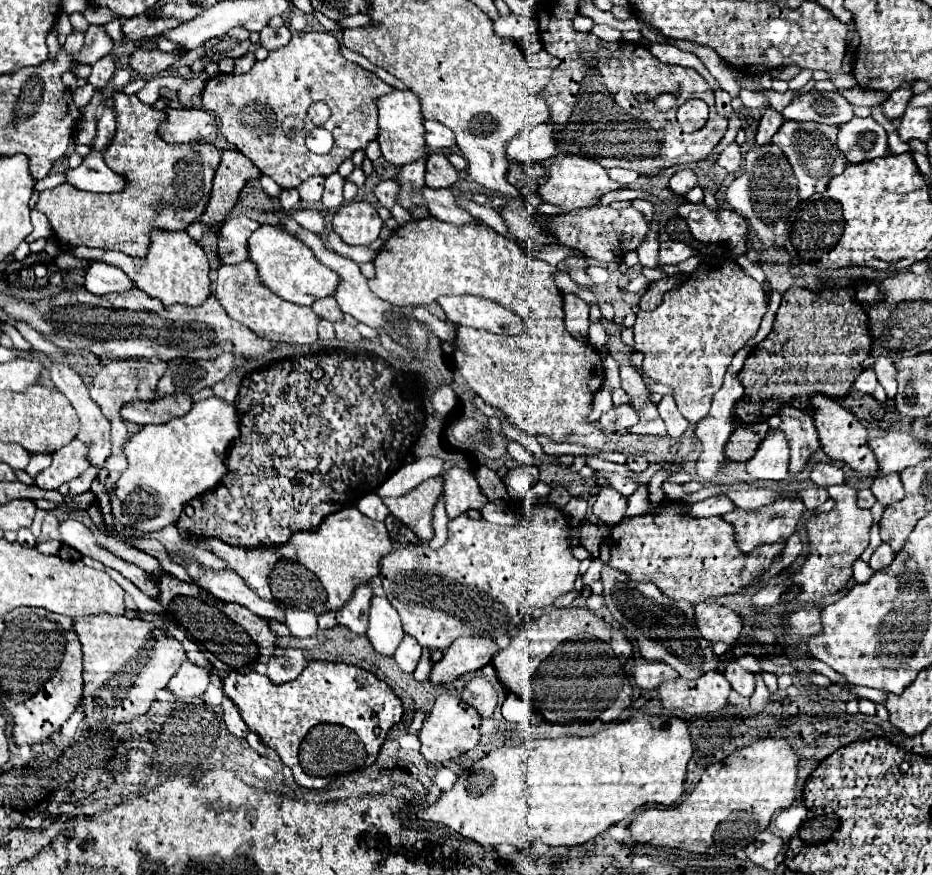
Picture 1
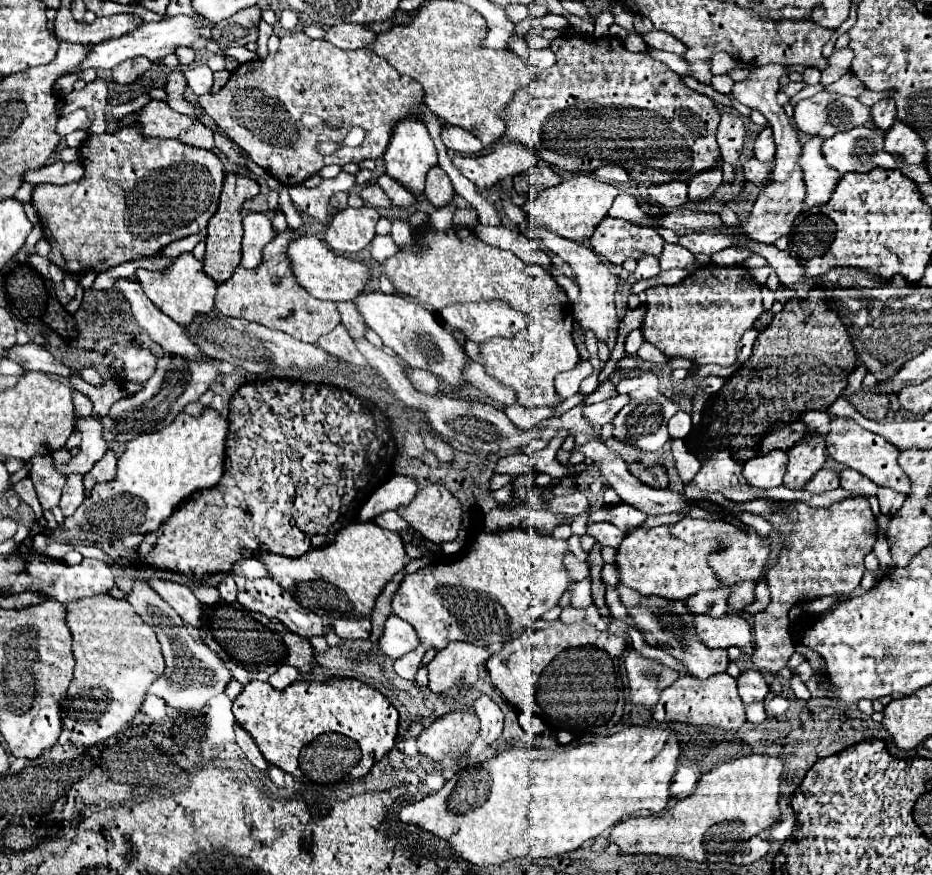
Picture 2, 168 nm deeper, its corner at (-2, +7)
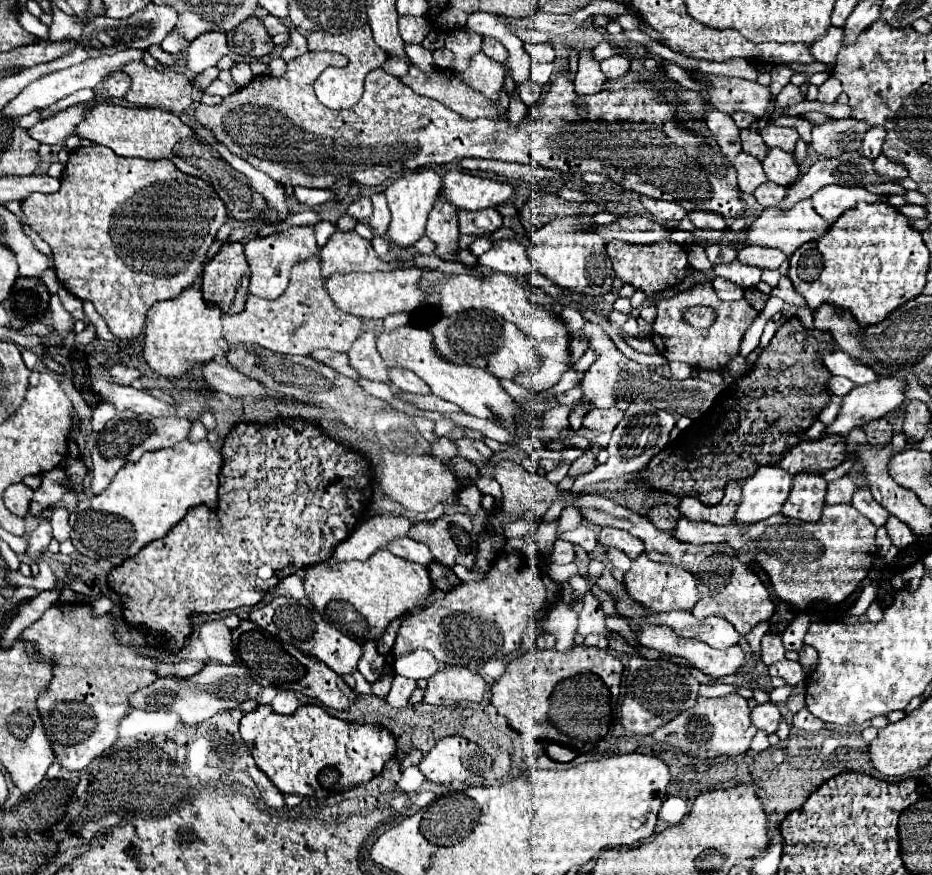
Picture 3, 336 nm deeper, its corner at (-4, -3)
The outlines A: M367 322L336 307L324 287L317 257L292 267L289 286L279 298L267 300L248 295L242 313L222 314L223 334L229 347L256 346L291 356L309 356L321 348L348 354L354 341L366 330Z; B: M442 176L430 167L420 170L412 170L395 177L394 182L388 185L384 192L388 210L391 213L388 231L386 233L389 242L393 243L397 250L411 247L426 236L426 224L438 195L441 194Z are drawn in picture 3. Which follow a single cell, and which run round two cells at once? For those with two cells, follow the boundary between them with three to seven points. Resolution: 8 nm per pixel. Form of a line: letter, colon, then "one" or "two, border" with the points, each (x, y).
A: one
B: one

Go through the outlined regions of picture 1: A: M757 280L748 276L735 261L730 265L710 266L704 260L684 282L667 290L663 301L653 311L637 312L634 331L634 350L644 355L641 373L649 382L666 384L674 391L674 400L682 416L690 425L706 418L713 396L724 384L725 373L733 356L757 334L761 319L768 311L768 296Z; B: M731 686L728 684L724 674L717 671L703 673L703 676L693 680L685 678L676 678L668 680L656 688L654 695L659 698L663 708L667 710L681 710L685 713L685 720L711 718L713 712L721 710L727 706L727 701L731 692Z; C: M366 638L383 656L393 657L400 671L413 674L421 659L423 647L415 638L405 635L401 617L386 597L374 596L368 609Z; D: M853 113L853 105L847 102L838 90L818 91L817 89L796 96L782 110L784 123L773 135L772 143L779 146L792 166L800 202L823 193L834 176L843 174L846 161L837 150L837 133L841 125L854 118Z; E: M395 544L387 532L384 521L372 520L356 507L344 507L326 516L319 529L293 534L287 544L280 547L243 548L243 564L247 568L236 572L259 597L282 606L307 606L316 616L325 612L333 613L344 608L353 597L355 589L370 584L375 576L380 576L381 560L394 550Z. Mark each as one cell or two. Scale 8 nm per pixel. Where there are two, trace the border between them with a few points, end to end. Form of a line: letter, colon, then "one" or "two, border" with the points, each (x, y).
A: one
B: one
C: two, border (405, 635), (396, 647), (393, 656)
D: two, border (784, 121), (787, 119), (799, 122), (810, 121), (838, 127)
E: one

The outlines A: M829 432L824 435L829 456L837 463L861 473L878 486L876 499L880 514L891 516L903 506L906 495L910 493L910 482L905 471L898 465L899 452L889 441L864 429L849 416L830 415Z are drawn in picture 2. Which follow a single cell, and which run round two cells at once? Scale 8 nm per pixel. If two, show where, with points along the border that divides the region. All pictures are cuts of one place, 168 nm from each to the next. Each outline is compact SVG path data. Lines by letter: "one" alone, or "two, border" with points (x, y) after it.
A: two, border (878, 486), (888, 486), (905, 495)

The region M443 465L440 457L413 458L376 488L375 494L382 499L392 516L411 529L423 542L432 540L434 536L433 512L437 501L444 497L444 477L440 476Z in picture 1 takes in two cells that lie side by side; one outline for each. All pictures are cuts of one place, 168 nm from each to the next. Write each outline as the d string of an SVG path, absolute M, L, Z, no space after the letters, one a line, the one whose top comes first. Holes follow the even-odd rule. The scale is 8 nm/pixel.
M440 457L413 458L397 472L392 473L384 484L380 484L379 488L376 488L375 494L381 499L401 497L422 482L440 476L443 465Z
M435 476L417 485L401 497L382 499L392 516L411 529L423 542L432 540L433 512L440 498L444 497L444 477Z

